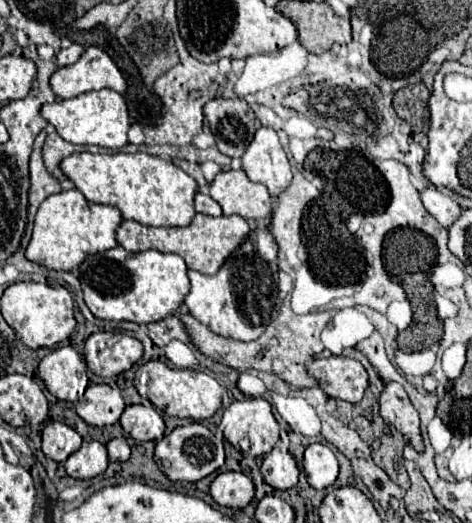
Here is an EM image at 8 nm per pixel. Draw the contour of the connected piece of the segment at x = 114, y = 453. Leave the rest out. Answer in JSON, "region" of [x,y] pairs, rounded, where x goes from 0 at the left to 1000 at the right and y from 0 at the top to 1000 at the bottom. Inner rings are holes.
{"region":[[[235,839],[227,847],[231,881],[269,881],[278,874],[278,855],[265,839]]]}

